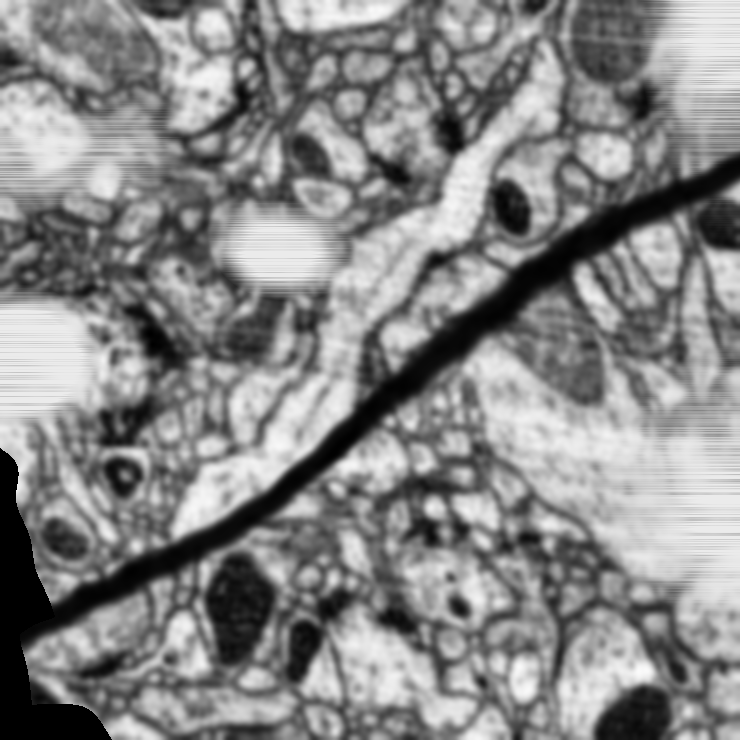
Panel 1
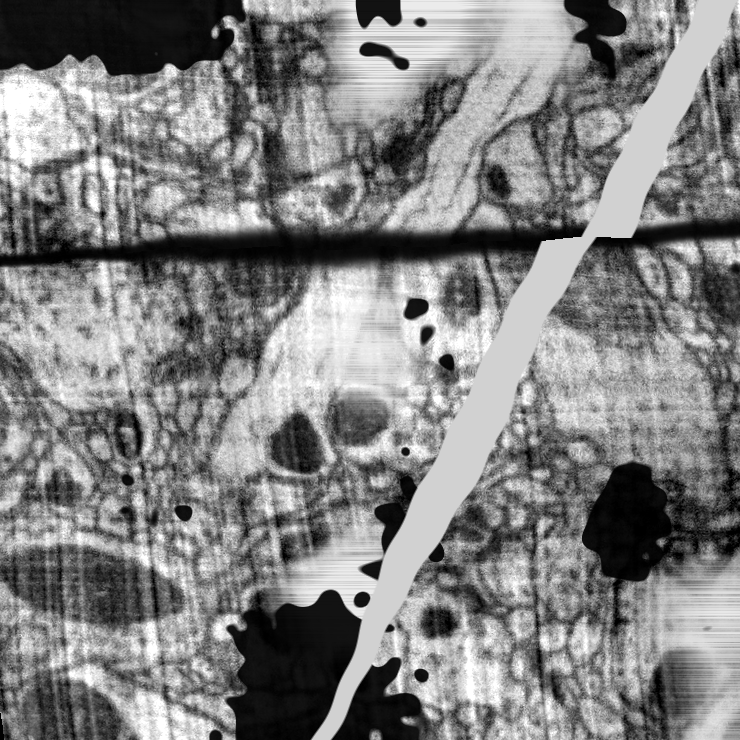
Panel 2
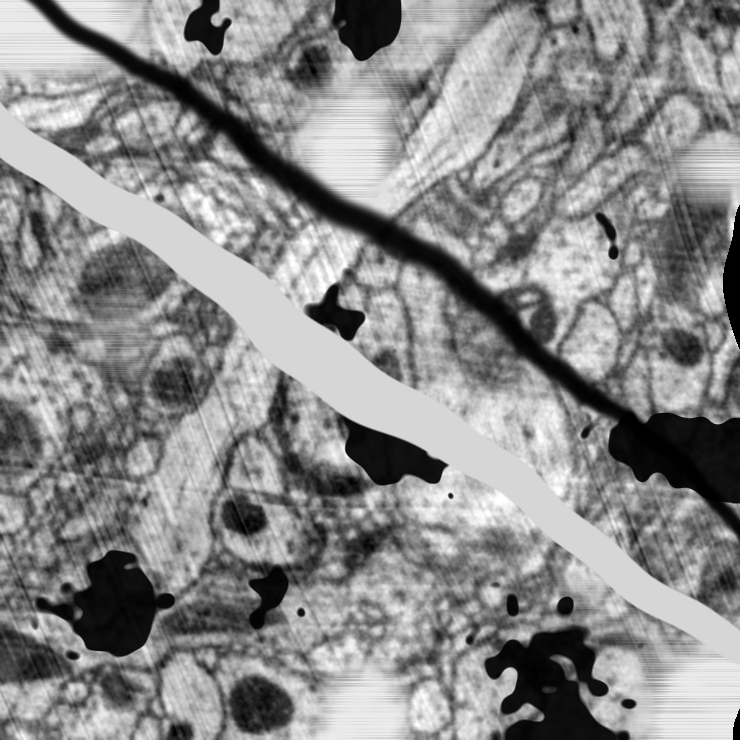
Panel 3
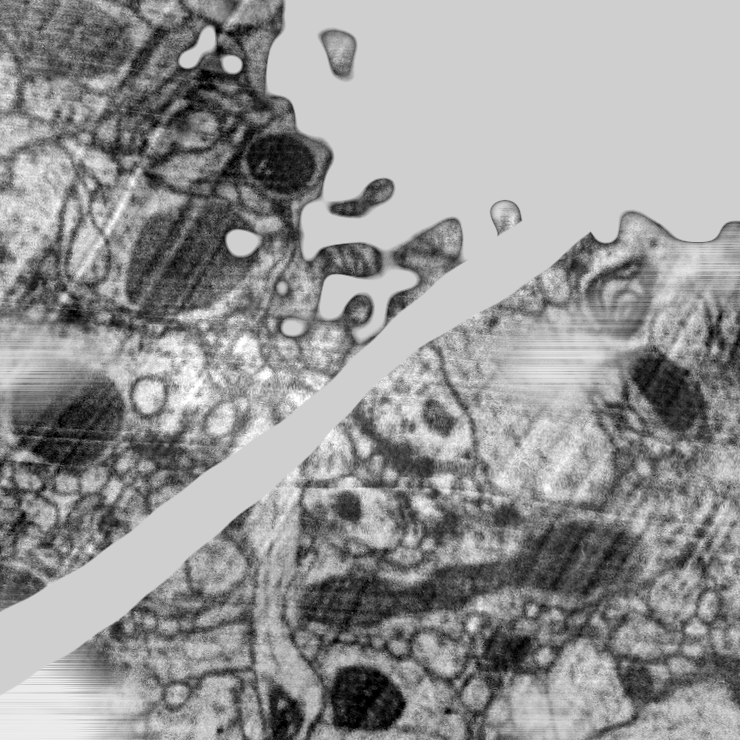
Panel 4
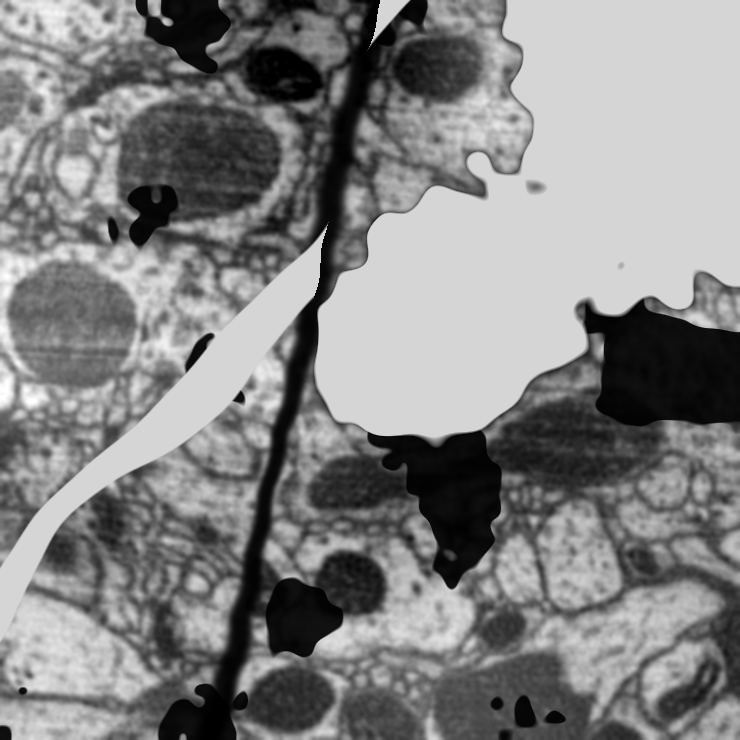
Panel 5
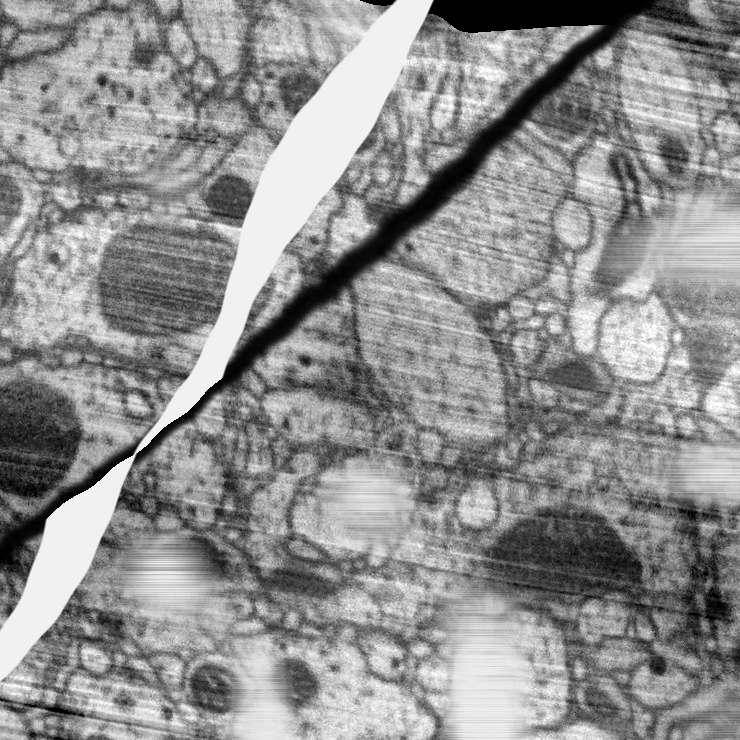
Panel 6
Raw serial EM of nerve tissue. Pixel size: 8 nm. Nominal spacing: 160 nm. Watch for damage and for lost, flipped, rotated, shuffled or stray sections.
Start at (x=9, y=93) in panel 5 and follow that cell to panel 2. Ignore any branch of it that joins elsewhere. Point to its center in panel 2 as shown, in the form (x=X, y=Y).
(x=32, y=235)

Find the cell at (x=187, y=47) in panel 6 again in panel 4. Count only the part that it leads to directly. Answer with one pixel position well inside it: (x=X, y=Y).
(x=173, y=53)

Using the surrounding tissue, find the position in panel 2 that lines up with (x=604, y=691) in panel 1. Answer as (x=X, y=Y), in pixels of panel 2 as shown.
(x=657, y=659)

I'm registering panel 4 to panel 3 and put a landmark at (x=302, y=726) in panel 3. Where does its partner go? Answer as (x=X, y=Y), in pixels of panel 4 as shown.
(x=412, y=723)

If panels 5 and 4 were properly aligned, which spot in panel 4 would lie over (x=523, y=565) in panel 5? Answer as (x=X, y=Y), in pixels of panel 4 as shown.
(x=533, y=685)

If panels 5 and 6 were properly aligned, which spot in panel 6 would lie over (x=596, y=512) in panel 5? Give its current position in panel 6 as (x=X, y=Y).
(x=546, y=639)

